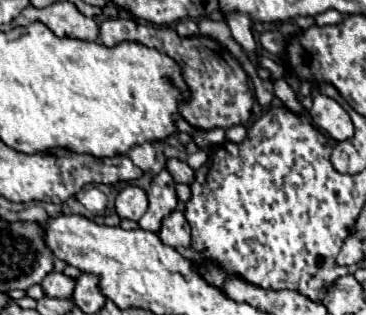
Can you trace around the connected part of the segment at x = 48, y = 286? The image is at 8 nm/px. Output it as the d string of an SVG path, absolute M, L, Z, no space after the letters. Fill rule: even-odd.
M49 273L43 283L43 293L47 297L55 297L55 299L71 299L73 293L73 279L65 277L63 273Z

